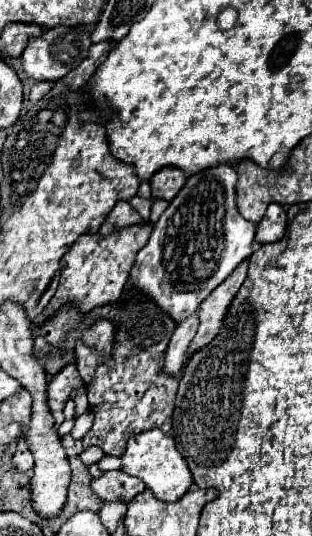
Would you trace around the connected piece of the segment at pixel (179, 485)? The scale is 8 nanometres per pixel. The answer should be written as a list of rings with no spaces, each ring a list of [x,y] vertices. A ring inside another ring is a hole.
[[[149,430],[131,436],[121,460],[123,460],[123,472],[141,478],[147,484],[147,488],[151,488],[153,494],[163,502],[177,502],[193,484],[191,472],[179,450],[175,448],[175,440],[165,432]]]

